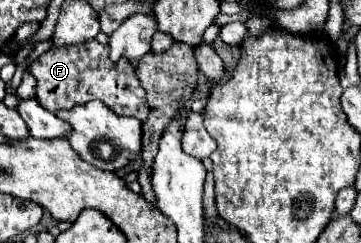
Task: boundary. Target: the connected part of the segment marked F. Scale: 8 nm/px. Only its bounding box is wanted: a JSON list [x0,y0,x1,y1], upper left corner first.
[30,38,148,120]

